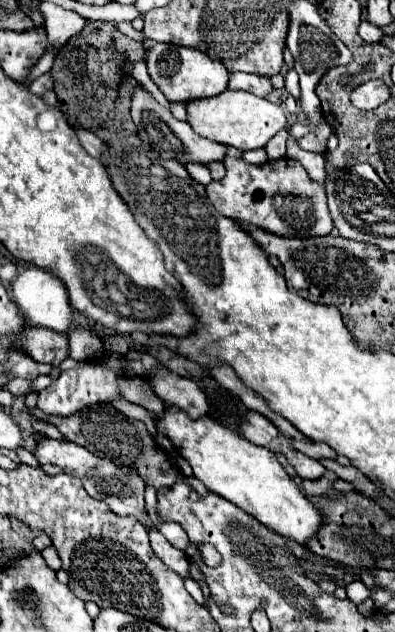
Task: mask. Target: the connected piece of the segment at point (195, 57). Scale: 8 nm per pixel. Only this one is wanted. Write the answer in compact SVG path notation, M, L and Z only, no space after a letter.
M155 44L147 50L147 68L153 82L169 98L169 102L187 102L195 98L217 96L227 90L229 72L219 60L211 60L203 52L175 44Z

